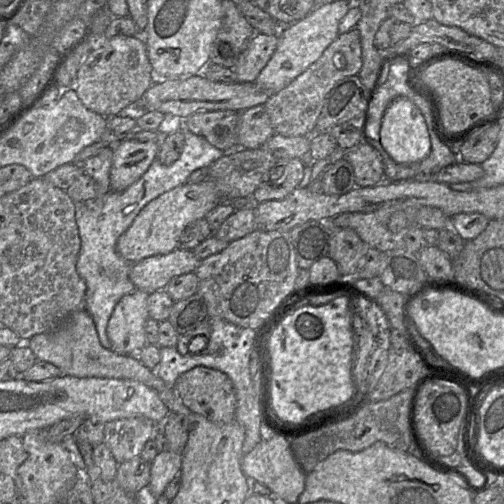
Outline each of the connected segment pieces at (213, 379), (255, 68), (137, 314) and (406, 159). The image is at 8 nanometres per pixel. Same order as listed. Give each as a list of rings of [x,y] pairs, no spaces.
[[[195,367],[178,377],[174,390],[187,408],[211,422],[228,424],[235,420],[235,388],[221,371]]]
[[[255,31],[252,40],[249,42],[246,49],[241,53],[237,64],[234,67],[230,67],[234,68],[234,71],[237,76],[237,82],[255,82],[257,76],[259,75],[261,70],[266,66],[271,56],[273,55],[277,47],[277,42],[277,35],[268,35]]]
[[[136,289],[116,304],[107,325],[111,350],[137,356],[146,345],[145,325],[149,319],[148,293]]]
[[[398,97],[390,103],[382,119],[380,143],[400,164],[419,162],[430,154],[425,117],[410,99]]]

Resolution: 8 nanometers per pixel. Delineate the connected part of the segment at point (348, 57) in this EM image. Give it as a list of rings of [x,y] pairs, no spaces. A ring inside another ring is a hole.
[[[359,30],[339,34],[321,57],[288,86],[268,97],[264,104],[274,132],[286,137],[310,137],[316,133],[316,123],[324,100],[334,85],[345,77],[358,75],[362,68],[362,47]]]

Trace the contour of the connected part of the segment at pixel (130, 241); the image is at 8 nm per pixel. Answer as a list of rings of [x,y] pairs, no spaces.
[[[208,178],[199,183],[184,183],[151,200],[135,217],[131,226],[118,238],[117,253],[130,263],[168,254],[175,250],[184,229],[191,223],[205,218],[221,198],[215,182]]]

